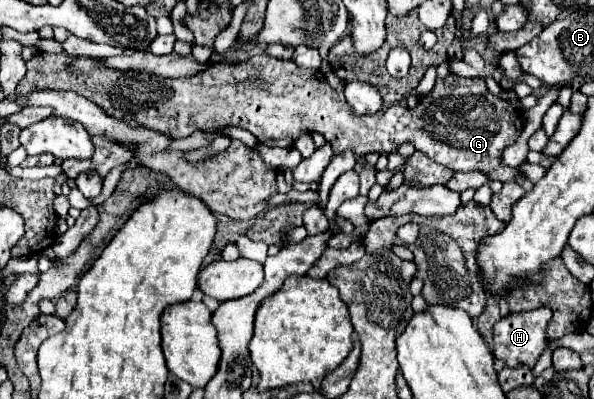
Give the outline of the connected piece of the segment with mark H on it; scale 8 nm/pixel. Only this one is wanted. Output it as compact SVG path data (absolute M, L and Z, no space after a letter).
M538 308L530 312L518 312L518 314L504 316L494 326L494 348L492 348L494 358L502 360L508 368L518 368L518 366L532 368L546 348L546 326L550 318L552 318L550 308Z

